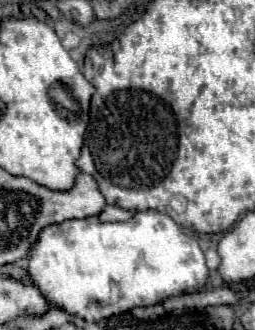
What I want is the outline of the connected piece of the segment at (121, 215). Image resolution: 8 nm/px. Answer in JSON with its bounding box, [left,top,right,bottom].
[99,206,135,222]

